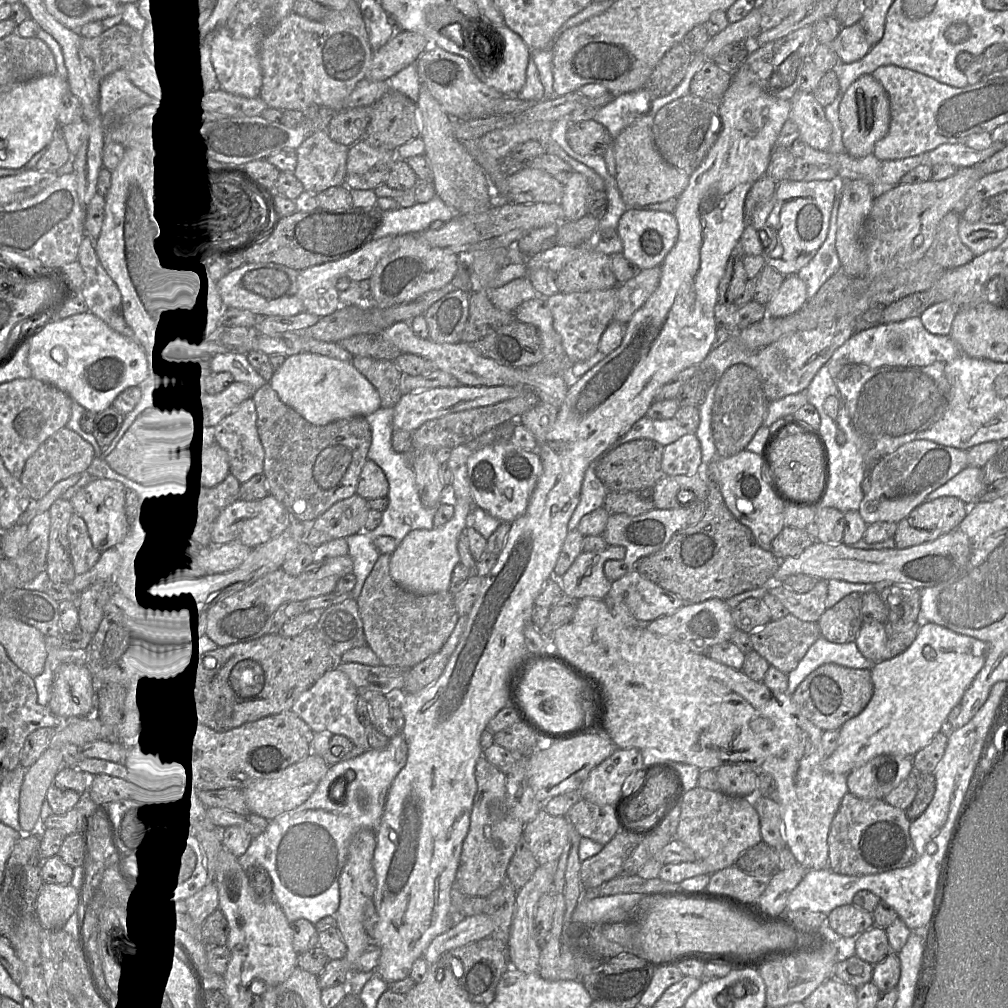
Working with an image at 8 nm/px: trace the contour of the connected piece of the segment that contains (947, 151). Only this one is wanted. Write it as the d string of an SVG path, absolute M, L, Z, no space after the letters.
M942 144L936 149L926 152L925 155L931 166L951 164L960 169L974 166L996 152L992 145L985 150L978 151L964 144Z

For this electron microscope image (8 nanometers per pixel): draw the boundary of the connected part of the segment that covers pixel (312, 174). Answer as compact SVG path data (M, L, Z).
M326 129L317 131L295 150L297 165L293 174L312 194L342 186L348 150L348 146L333 141Z

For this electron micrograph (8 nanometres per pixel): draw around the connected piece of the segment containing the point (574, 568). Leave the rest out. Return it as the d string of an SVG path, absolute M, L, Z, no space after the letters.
M609 546L602 551L581 552L560 580L563 593L569 597L582 599L591 597L604 599L612 583L604 574L607 560L621 560L625 556L623 546Z

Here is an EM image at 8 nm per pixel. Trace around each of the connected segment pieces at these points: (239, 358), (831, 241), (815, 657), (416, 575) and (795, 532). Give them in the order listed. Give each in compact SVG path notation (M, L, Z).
M225 352L216 358L216 373L228 372L233 374L236 382L249 384L254 390L267 384L249 363L247 356L237 352Z
M839 188L839 198L836 198L832 207L830 224L828 229L828 235L825 242L822 244L814 258L802 269L797 272L799 278L801 278L807 287L807 297L808 300L813 298L821 286L834 274L841 271L841 265L836 251L836 234L837 234L837 220L838 220L838 210L840 207L840 188Z
M820 637L808 650L798 666L788 673L788 687L785 693L792 695L798 685L822 665L834 663L854 669L869 669L873 663L859 651L855 642L837 644Z
M453 495L445 498L443 503L453 504L455 511L452 519L445 525L431 530L413 530L399 543L390 559L391 578L404 590L418 595L448 591L451 577L456 565L460 563L458 539L469 526L469 514L474 503L457 499Z
M785 527L772 541L771 552L778 560L795 557L815 542L811 529Z

